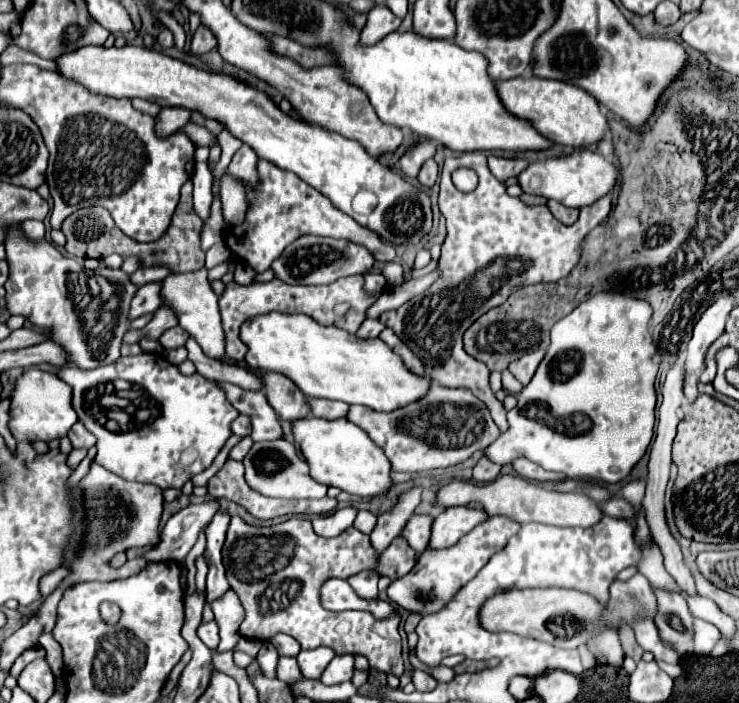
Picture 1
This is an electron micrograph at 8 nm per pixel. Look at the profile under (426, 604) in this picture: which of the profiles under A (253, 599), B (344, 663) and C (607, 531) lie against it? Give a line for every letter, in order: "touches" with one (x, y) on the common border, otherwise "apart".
A: touches (407, 573)
B: apart
C: touches (474, 576)

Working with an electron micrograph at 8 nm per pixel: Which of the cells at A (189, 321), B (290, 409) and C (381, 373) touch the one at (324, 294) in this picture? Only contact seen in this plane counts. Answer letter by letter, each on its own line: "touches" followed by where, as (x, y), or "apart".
A: touches (222, 326)
B: apart
C: touches (288, 313)

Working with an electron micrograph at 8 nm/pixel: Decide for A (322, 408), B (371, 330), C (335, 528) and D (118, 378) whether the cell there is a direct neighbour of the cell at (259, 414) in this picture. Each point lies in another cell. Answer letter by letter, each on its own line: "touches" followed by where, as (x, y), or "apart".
A: apart
B: apart
C: apart
D: touches (226, 397)

